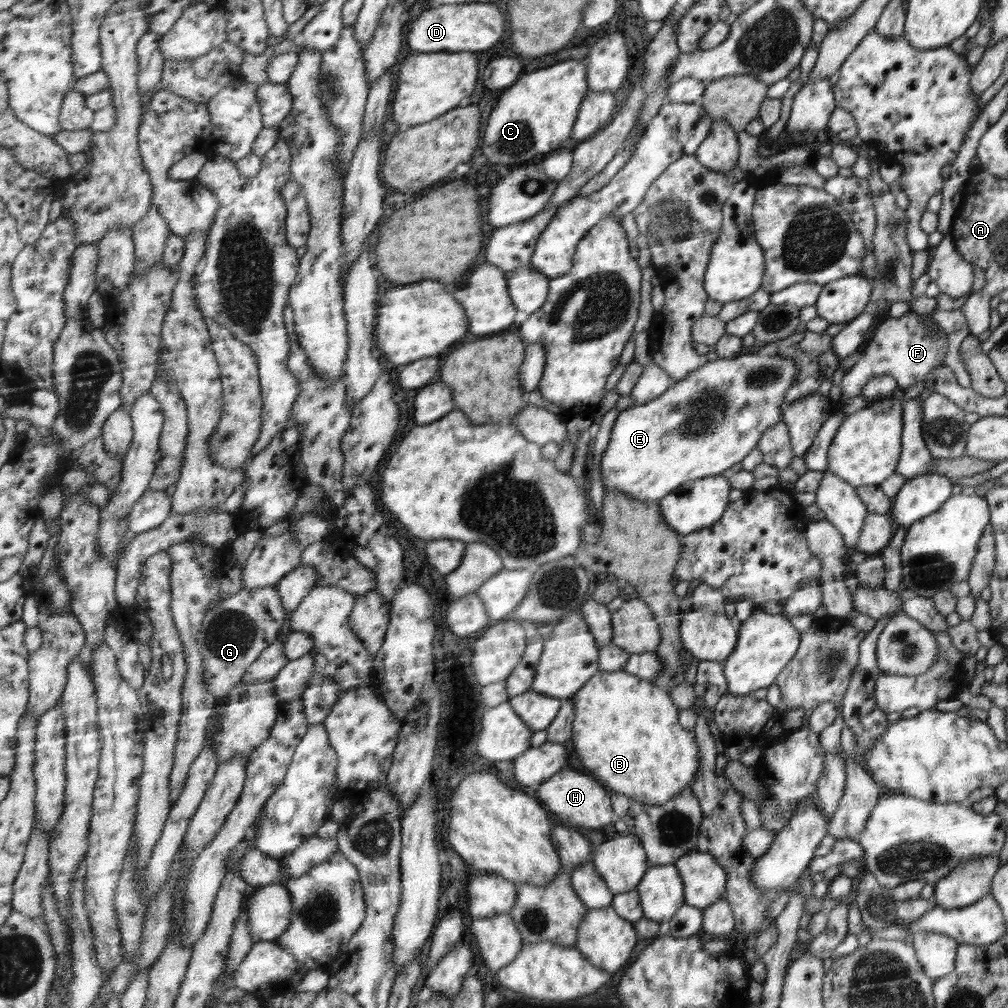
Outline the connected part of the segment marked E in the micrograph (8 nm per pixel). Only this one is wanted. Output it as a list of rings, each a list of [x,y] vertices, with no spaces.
[[[760,348],[731,359],[706,362],[658,398],[620,411],[601,459],[601,480],[605,491],[618,490],[641,502],[660,501],[686,481],[716,476],[742,463],[757,448],[762,434],[782,419],[786,392],[794,385],[796,376],[798,365],[794,359]]]

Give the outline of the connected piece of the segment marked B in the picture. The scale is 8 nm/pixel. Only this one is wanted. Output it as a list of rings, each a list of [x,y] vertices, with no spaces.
[[[624,669],[616,670],[616,672],[599,672],[589,681],[586,682],[582,689],[573,694],[574,697],[574,720],[572,720],[572,742],[574,748],[578,753],[580,760],[586,768],[590,768],[590,772],[598,777],[599,781],[606,782],[606,786],[610,786],[612,790],[616,790],[618,794],[624,794],[632,797],[634,801],[648,804],[650,806],[660,806],[666,802],[676,798],[686,786],[691,786],[692,782],[696,780],[698,773],[698,766],[700,766],[701,750],[698,750],[699,744],[697,735],[694,730],[684,729],[681,723],[678,722],[680,717],[680,709],[673,702],[673,697],[668,694],[664,689],[652,684],[651,681],[640,678],[638,675],[628,674]]]

